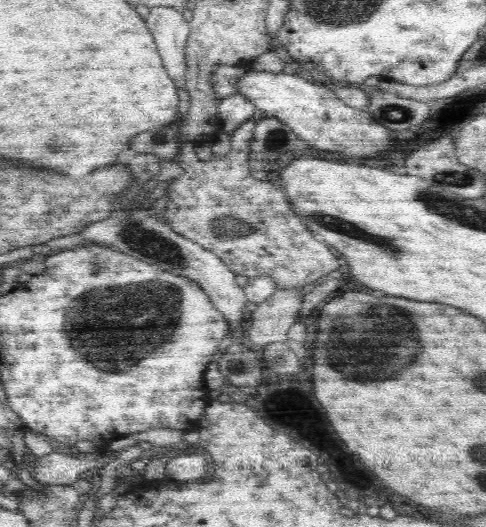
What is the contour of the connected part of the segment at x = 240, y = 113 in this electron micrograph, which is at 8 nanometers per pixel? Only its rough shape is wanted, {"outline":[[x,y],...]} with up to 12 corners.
{"outline":[[239,93],[223,98],[217,108],[221,131],[232,132],[256,110]]}

